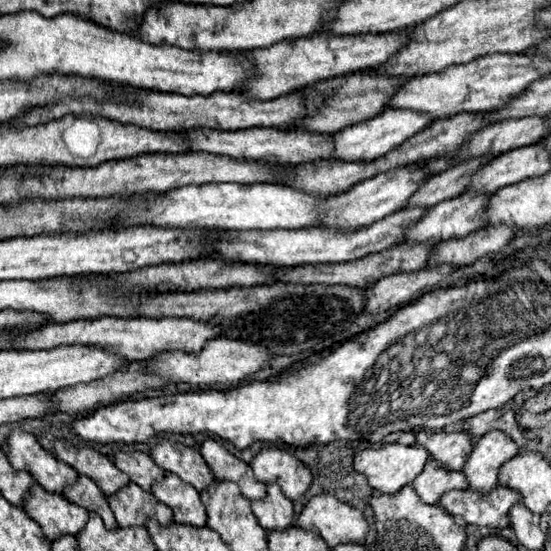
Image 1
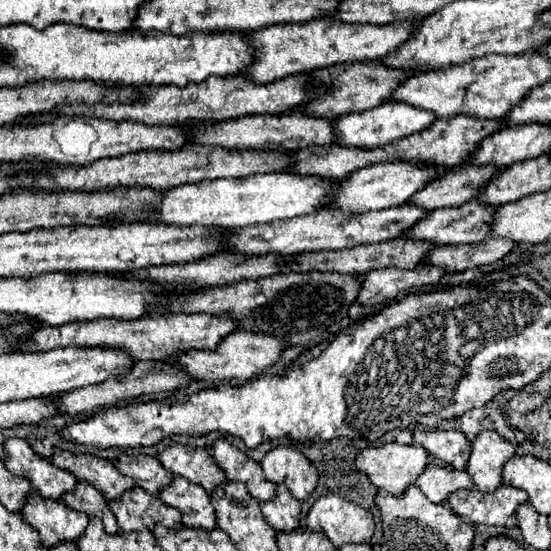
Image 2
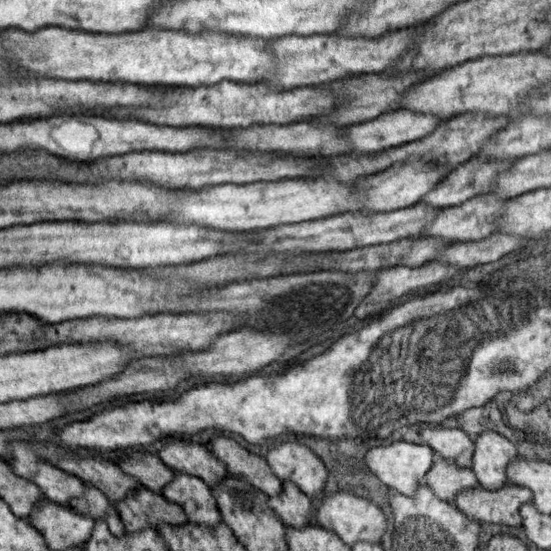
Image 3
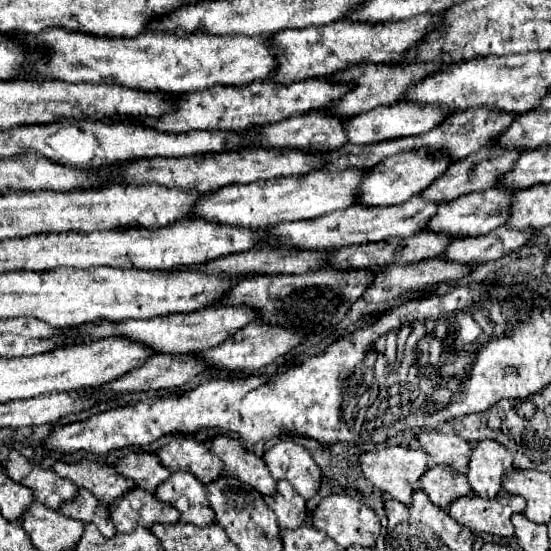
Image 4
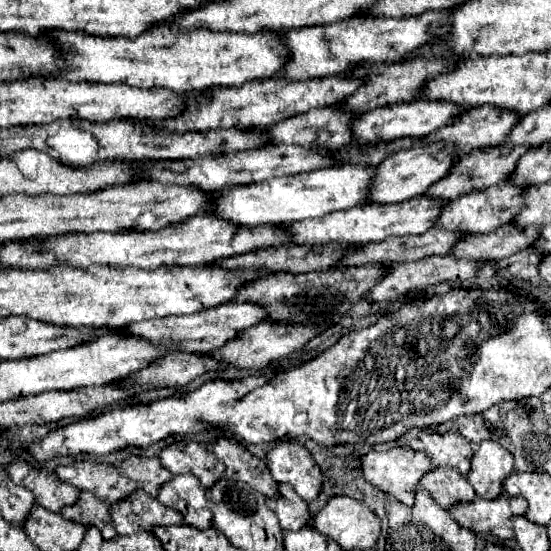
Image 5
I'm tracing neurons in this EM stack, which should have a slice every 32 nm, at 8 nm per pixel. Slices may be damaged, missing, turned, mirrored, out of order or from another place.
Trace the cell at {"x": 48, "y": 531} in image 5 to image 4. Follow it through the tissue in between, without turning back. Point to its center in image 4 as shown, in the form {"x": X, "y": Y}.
{"x": 50, "y": 532}

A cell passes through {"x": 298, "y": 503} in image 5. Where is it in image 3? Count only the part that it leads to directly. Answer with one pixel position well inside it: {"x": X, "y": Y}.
{"x": 293, "y": 507}

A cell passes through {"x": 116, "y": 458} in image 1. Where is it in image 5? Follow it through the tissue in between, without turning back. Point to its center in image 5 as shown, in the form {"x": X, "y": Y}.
{"x": 148, "y": 474}

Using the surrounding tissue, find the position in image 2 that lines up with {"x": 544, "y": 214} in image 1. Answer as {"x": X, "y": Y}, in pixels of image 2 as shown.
{"x": 543, "y": 231}

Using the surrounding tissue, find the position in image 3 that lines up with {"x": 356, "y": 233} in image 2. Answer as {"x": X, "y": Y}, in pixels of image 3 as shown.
{"x": 366, "y": 235}

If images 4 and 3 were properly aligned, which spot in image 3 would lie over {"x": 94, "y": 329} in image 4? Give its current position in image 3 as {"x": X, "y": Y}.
{"x": 86, "y": 327}

